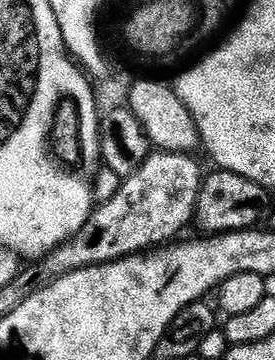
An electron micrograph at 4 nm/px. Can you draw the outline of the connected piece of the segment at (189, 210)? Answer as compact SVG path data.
M151 153L134 176L121 183L114 198L101 203L93 211L90 224L84 231L64 246L65 271L73 272L88 265L120 260L173 241L177 237L175 235L195 217L204 170L194 159L189 153Z

